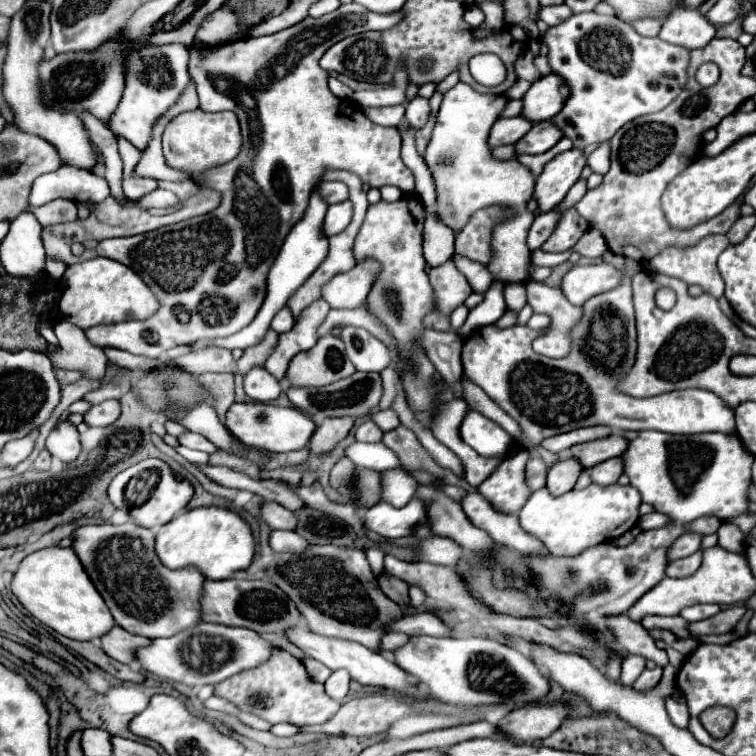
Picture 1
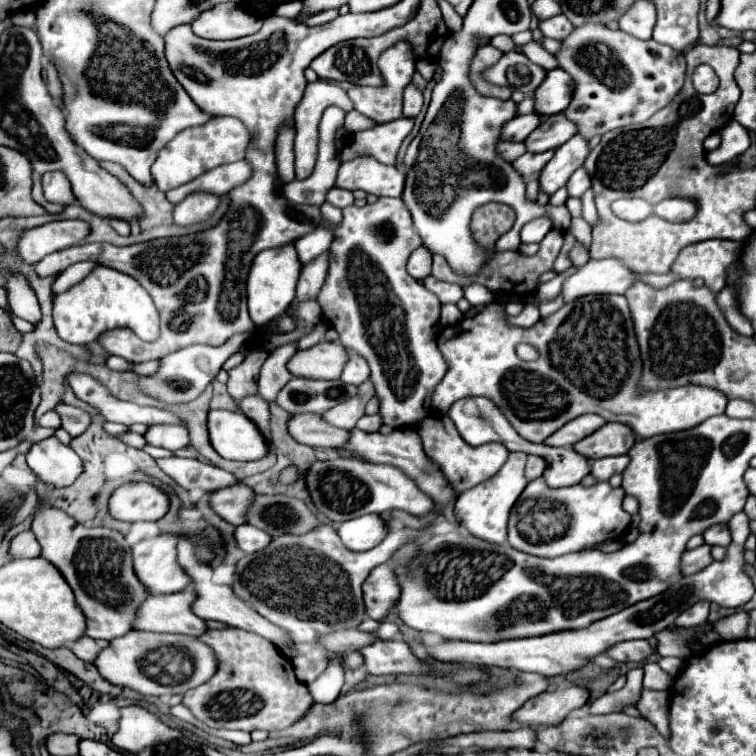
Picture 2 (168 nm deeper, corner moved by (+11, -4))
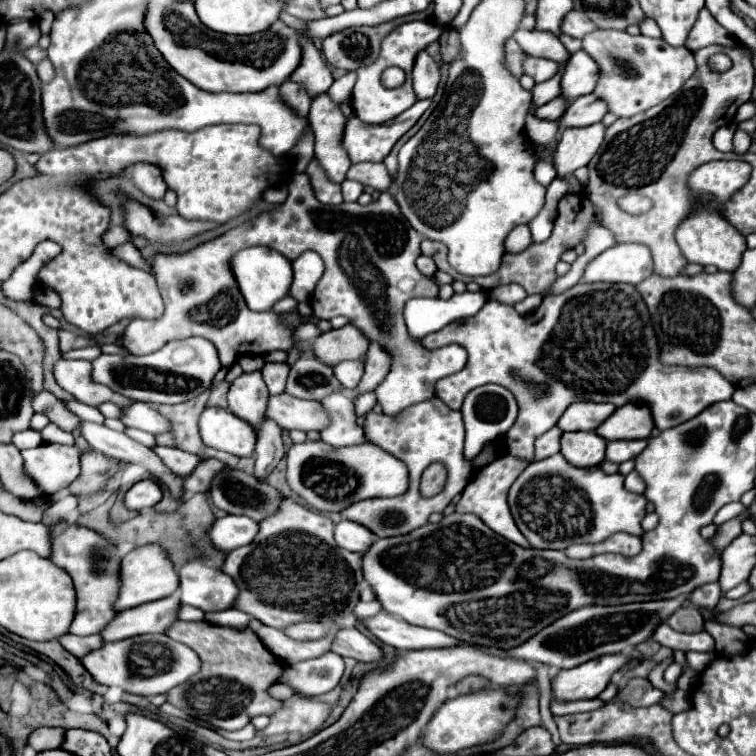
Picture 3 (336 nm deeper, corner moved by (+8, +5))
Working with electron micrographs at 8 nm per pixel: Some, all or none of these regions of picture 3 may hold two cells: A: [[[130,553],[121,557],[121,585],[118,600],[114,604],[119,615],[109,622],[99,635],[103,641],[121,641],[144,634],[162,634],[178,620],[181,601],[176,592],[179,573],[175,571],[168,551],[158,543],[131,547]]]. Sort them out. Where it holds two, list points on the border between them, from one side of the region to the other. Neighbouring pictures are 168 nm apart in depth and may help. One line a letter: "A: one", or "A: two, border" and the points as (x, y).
A: two, border (175, 593), (164, 596), (161, 599), (137, 604), (134, 607), (119, 612)

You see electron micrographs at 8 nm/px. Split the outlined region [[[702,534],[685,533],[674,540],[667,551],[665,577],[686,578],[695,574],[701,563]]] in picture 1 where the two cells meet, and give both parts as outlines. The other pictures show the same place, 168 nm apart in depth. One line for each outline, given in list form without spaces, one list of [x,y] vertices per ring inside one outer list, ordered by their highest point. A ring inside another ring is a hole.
[[[685,533],[674,540],[670,548],[667,551],[667,563],[679,560],[679,558],[685,558],[690,556],[696,551],[701,551],[701,539],[702,534],[697,533]]]
[[[696,551],[690,556],[685,556],[685,558],[679,558],[679,560],[667,563],[665,577],[680,579],[692,576],[699,569],[700,563],[701,551]]]

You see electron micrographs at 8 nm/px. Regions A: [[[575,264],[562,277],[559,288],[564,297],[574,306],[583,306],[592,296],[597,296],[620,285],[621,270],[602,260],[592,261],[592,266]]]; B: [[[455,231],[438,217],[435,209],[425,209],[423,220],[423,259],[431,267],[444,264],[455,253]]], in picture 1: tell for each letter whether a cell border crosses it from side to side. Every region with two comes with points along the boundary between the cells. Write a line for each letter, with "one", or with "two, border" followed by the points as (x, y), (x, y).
A: one
B: one

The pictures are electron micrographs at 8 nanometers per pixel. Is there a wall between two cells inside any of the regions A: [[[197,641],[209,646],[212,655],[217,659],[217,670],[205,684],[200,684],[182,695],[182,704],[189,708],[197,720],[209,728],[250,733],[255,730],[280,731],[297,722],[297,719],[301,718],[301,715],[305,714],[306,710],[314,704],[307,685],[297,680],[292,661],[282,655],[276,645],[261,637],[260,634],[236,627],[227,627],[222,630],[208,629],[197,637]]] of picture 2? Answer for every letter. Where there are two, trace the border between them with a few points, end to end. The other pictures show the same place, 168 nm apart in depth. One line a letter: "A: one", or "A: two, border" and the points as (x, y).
A: one

